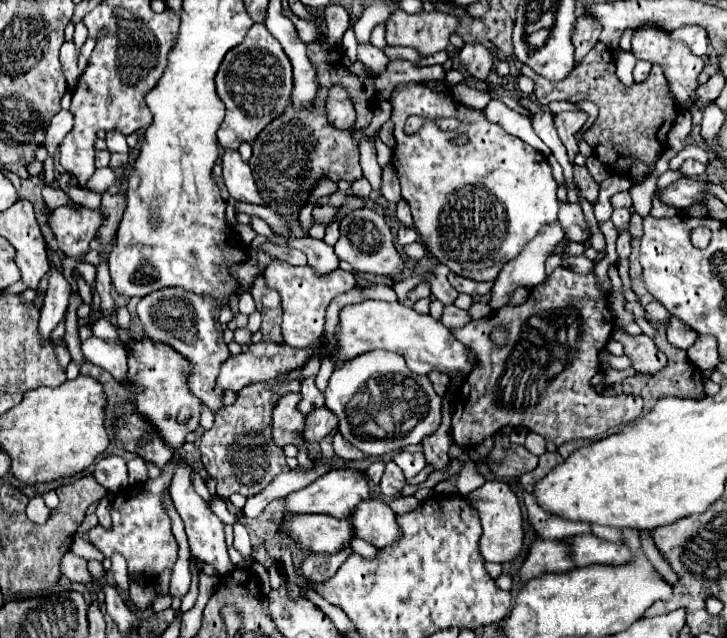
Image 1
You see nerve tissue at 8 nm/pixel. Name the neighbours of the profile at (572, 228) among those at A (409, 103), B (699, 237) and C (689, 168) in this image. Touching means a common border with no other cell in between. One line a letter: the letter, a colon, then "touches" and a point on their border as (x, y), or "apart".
A: touches (558, 210)
B: apart
C: apart

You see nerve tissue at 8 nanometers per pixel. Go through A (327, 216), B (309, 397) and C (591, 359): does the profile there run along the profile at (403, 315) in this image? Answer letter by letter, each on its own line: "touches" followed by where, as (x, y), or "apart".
A: apart
B: touches (316, 385)
C: touches (470, 373)

